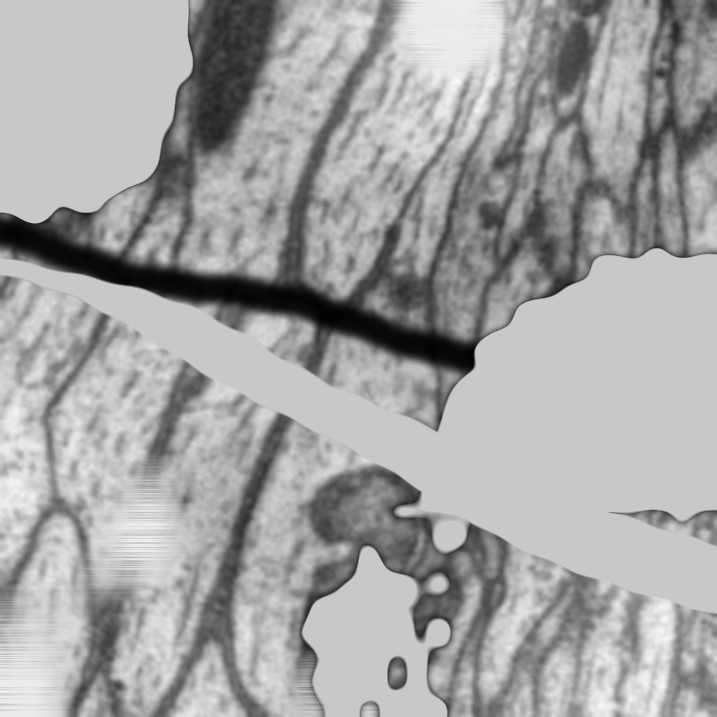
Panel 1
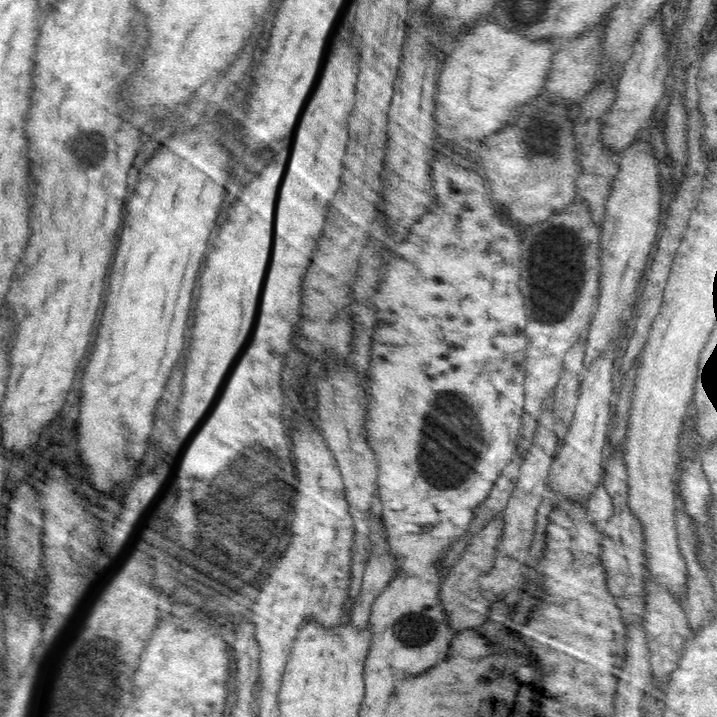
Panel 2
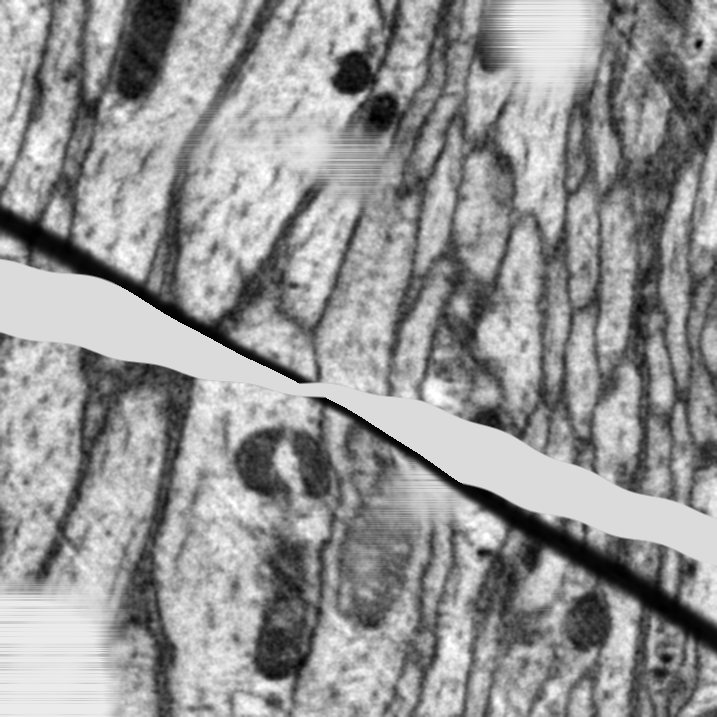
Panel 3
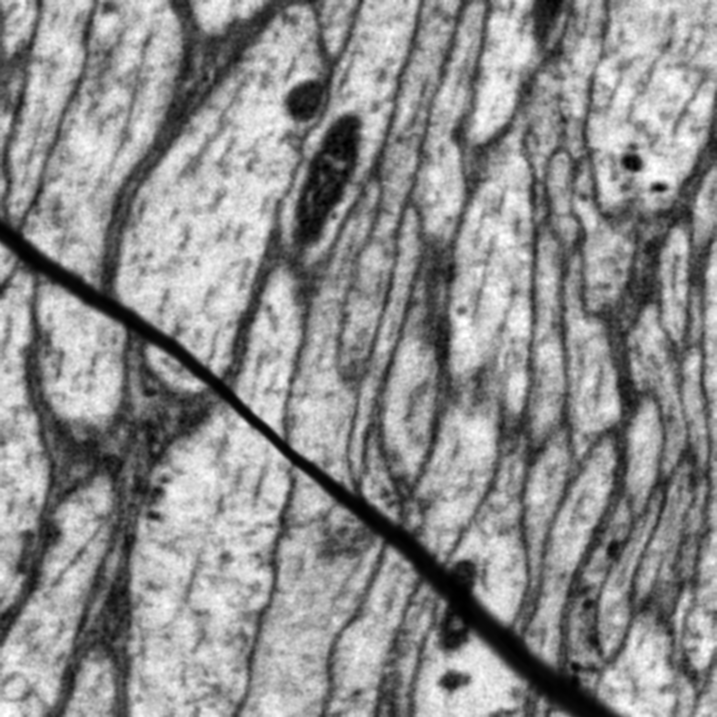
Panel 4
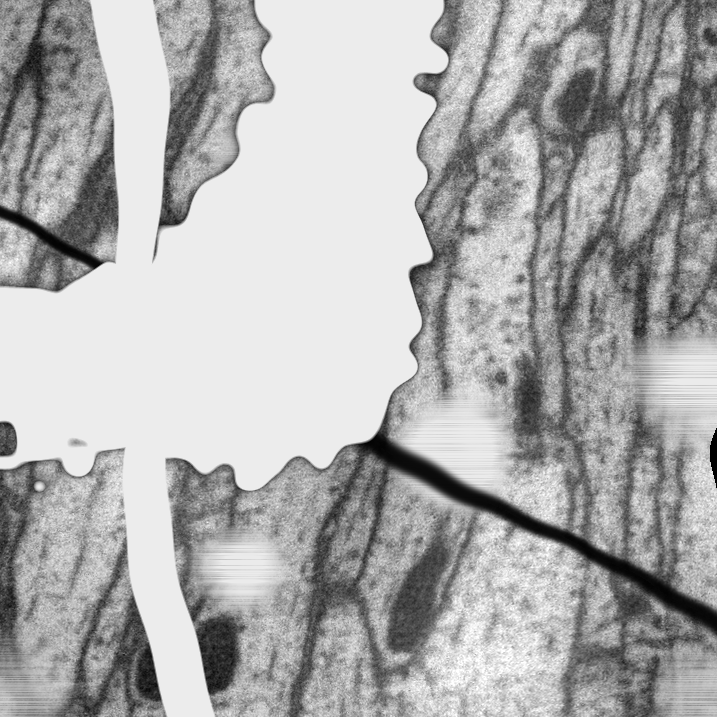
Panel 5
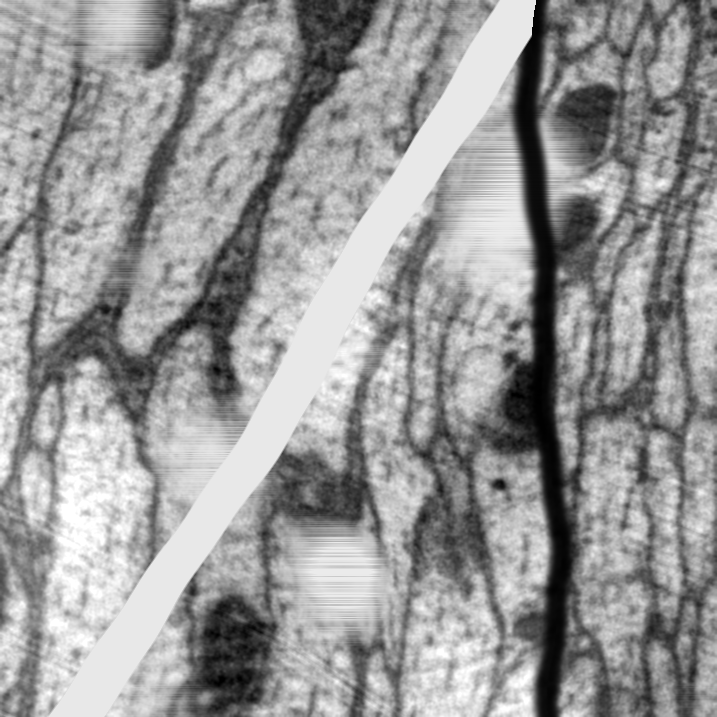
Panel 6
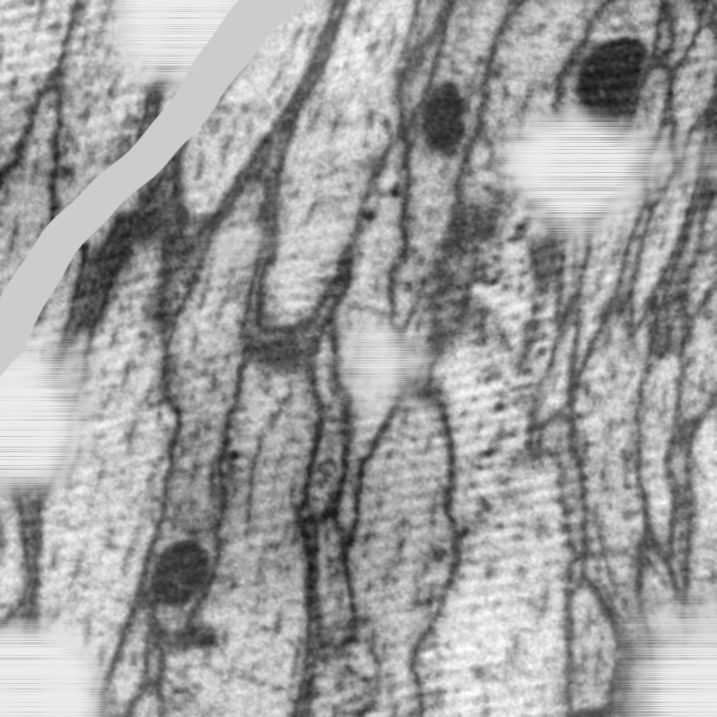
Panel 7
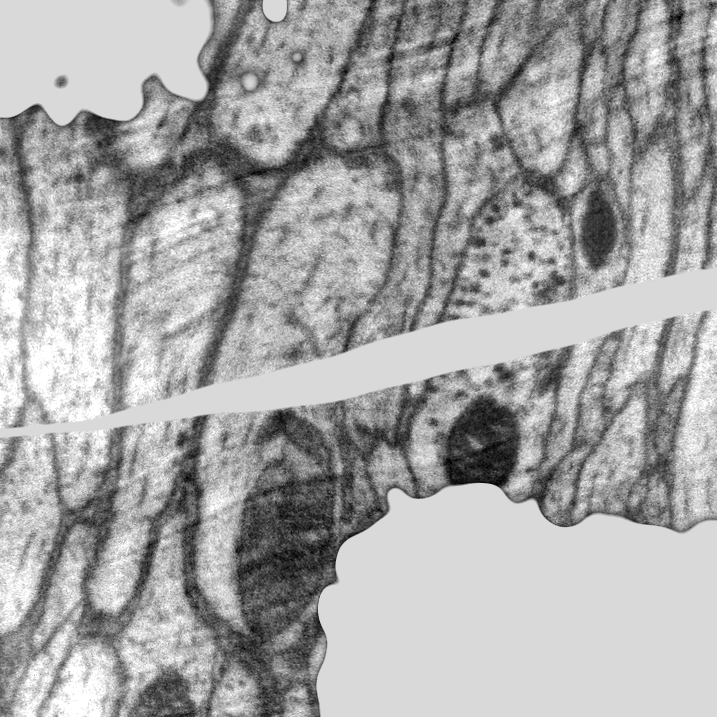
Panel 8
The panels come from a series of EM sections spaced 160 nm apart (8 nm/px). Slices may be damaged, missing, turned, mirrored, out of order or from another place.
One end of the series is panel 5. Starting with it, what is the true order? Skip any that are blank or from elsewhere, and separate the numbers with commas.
5, 7, 6, 2, 8, 1, 3, 4

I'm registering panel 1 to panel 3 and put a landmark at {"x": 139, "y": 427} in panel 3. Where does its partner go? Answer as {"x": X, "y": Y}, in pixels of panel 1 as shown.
{"x": 207, "y": 476}

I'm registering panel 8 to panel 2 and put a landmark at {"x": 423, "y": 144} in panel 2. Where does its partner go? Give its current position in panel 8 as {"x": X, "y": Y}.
{"x": 489, "y": 104}

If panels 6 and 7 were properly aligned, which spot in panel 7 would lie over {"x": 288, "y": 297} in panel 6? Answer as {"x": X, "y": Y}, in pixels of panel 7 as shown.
{"x": 283, "y": 282}

